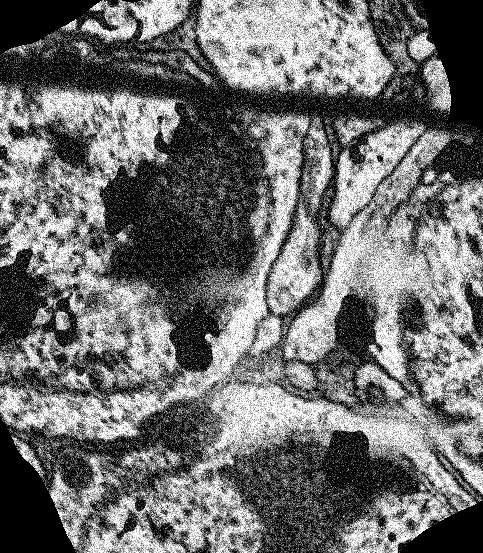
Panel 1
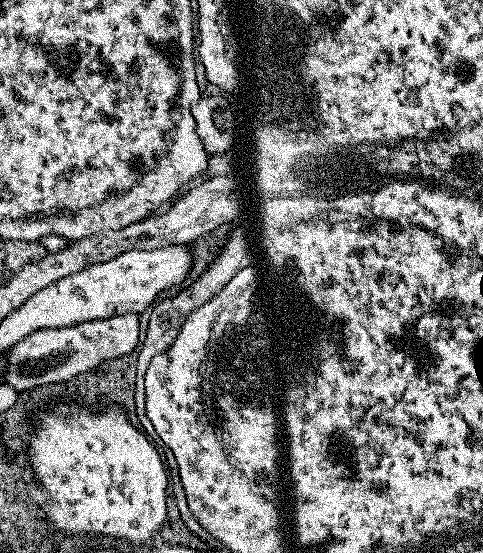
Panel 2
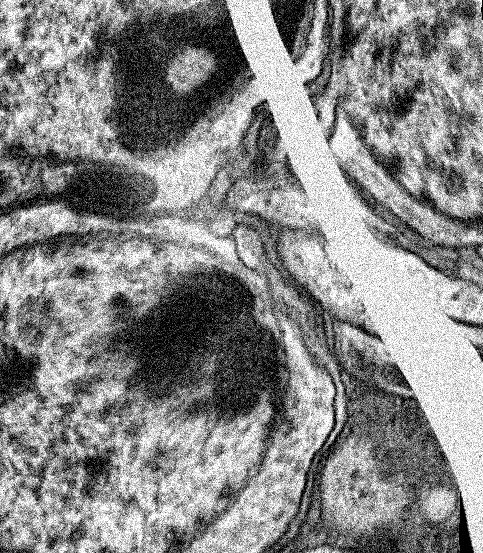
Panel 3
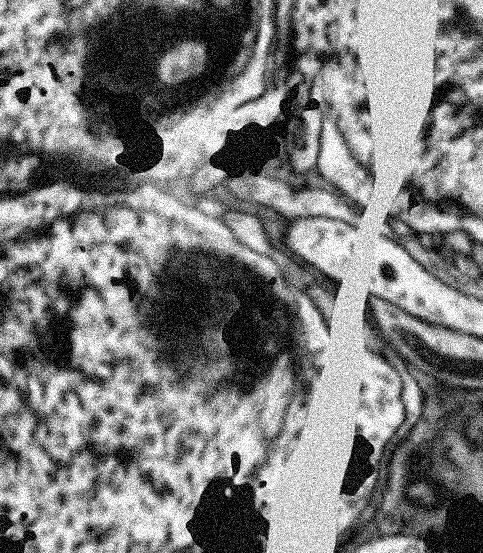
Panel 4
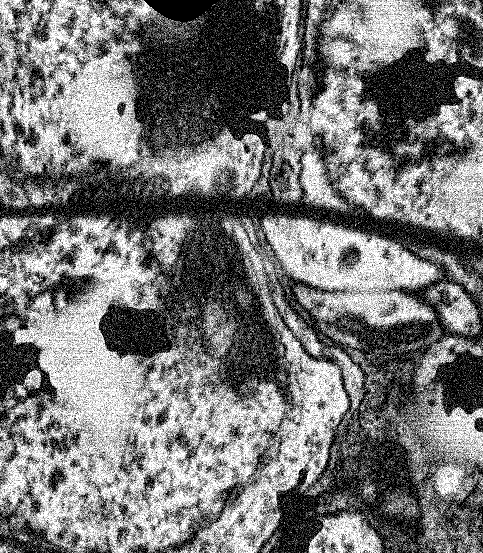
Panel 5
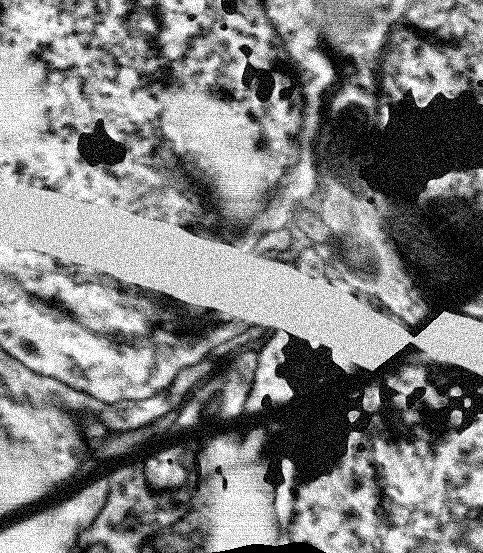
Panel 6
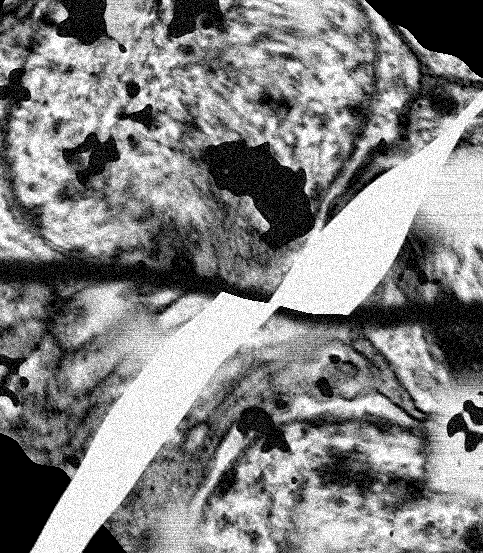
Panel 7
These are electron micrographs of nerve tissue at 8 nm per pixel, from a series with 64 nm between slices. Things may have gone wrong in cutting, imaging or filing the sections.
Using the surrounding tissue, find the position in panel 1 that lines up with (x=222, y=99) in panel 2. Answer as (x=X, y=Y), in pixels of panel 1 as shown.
(x=373, y=405)

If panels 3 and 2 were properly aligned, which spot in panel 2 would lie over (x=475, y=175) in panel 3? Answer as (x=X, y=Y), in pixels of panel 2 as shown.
(x=53, y=170)

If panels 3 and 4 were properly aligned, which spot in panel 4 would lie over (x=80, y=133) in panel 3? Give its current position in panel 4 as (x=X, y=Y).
(x=43, y=119)

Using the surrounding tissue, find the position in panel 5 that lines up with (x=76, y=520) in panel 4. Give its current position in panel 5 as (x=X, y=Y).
(x=71, y=494)

